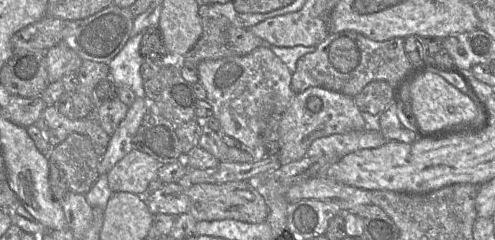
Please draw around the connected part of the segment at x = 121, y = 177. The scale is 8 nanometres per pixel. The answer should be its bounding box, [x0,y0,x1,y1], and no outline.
[108,150,161,196]

